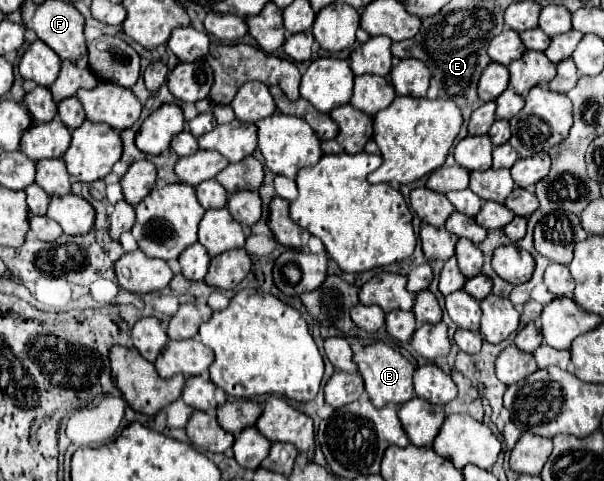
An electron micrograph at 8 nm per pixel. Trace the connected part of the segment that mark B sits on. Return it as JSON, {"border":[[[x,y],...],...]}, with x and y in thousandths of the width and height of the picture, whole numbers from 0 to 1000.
{"border":[[[624,711],[624,715],[614,715],[614,719],[604,719],[594,736],[584,740],[588,757],[591,748],[598,748],[594,761],[594,778],[601,782],[601,794],[604,794],[604,815],[614,832],[614,840],[621,848],[634,848],[637,840],[671,840],[677,836],[687,819],[684,819],[684,773],[687,773],[687,761],[667,744],[657,728],[651,728],[647,719],[634,715],[634,711]]]}

